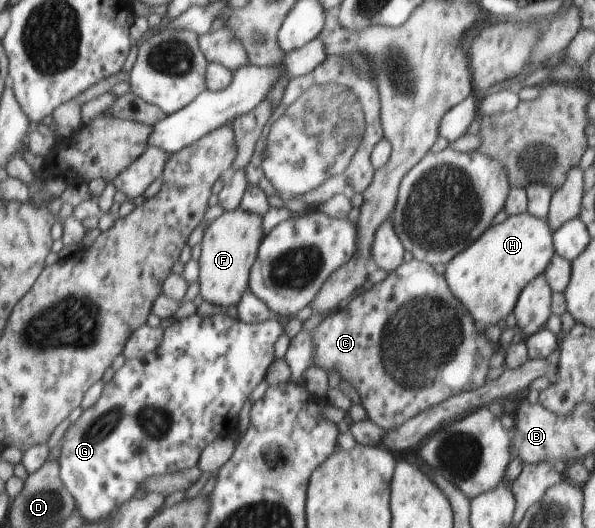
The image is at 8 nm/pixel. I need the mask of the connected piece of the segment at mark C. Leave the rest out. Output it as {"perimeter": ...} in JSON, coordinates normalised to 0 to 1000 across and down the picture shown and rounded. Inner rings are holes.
{"perimeter":[[[692,489],[689,494],[679,494],[674,502],[669,502],[661,513],[652,515],[652,523],[644,532],[632,536],[624,547],[618,547],[618,551],[612,551],[607,559],[592,559],[578,576],[546,598],[545,604],[519,629],[523,650],[526,652],[523,691],[538,697],[541,703],[548,705],[548,708],[565,703],[571,722],[585,725],[592,737],[598,739],[605,754],[603,765],[615,780],[615,794],[629,801],[635,811],[652,816],[657,811],[666,811],[676,801],[681,801],[704,780],[723,775],[723,771],[748,759],[758,750],[773,746],[782,739],[793,739],[803,731],[810,731],[817,699],[820,699],[817,688],[824,684],[824,672],[827,672],[827,665],[834,663],[834,653],[817,650],[817,646],[813,646],[813,634],[800,627],[800,616],[797,616],[793,608],[792,597],[783,589],[782,581],[776,580],[776,574],[770,572],[768,566],[761,563],[760,551],[755,549],[753,536],[750,536],[745,521],[731,517],[728,506],[723,504],[719,496],[709,496],[703,489]]]}

